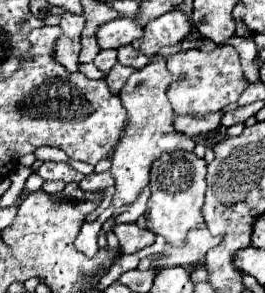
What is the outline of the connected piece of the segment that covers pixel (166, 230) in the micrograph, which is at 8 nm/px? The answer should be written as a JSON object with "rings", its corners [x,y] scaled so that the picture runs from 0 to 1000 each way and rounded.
{"rings":[[[657,515],[626,522],[604,543],[574,556],[566,584],[566,679],[551,713],[558,782],[589,802],[611,802],[642,836],[687,836],[702,816],[702,795],[717,782],[740,782],[762,747],[762,700],[770,700],[770,659],[777,659],[777,549],[740,536],[709,515]]]}

